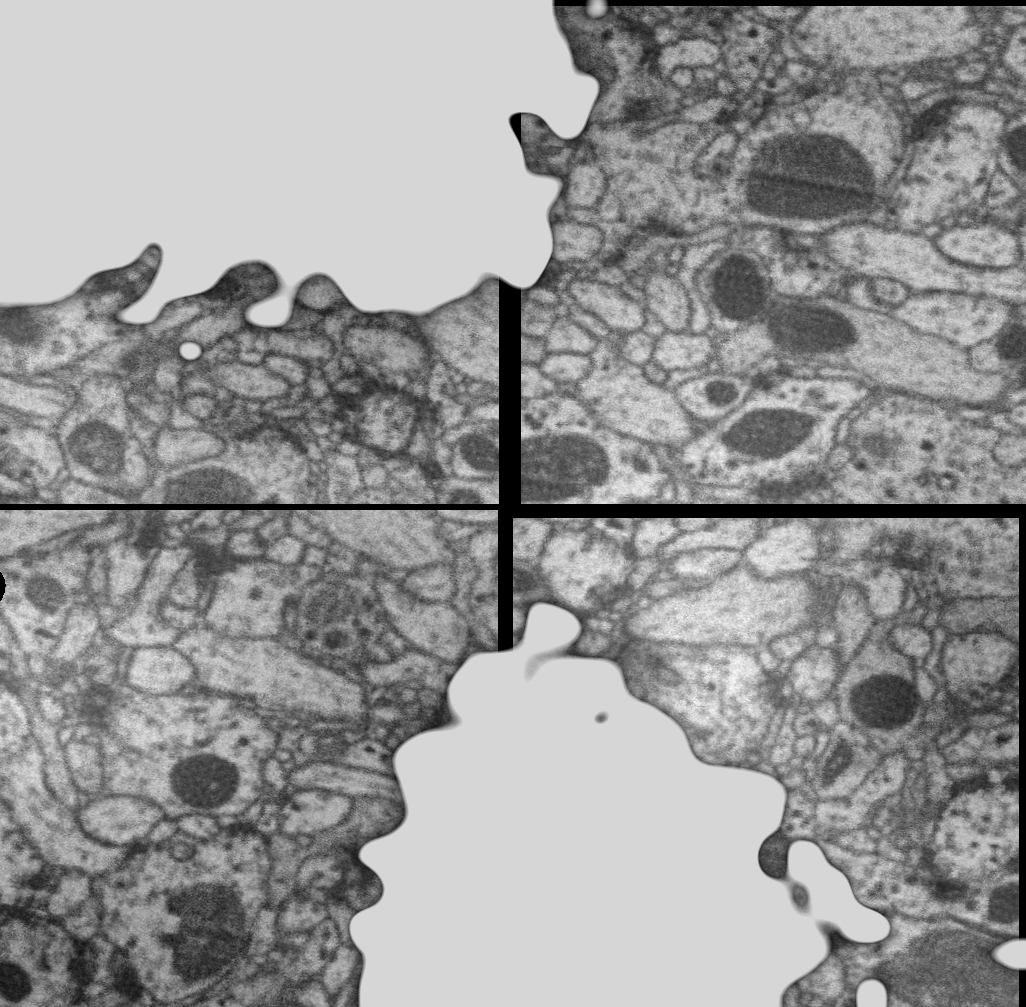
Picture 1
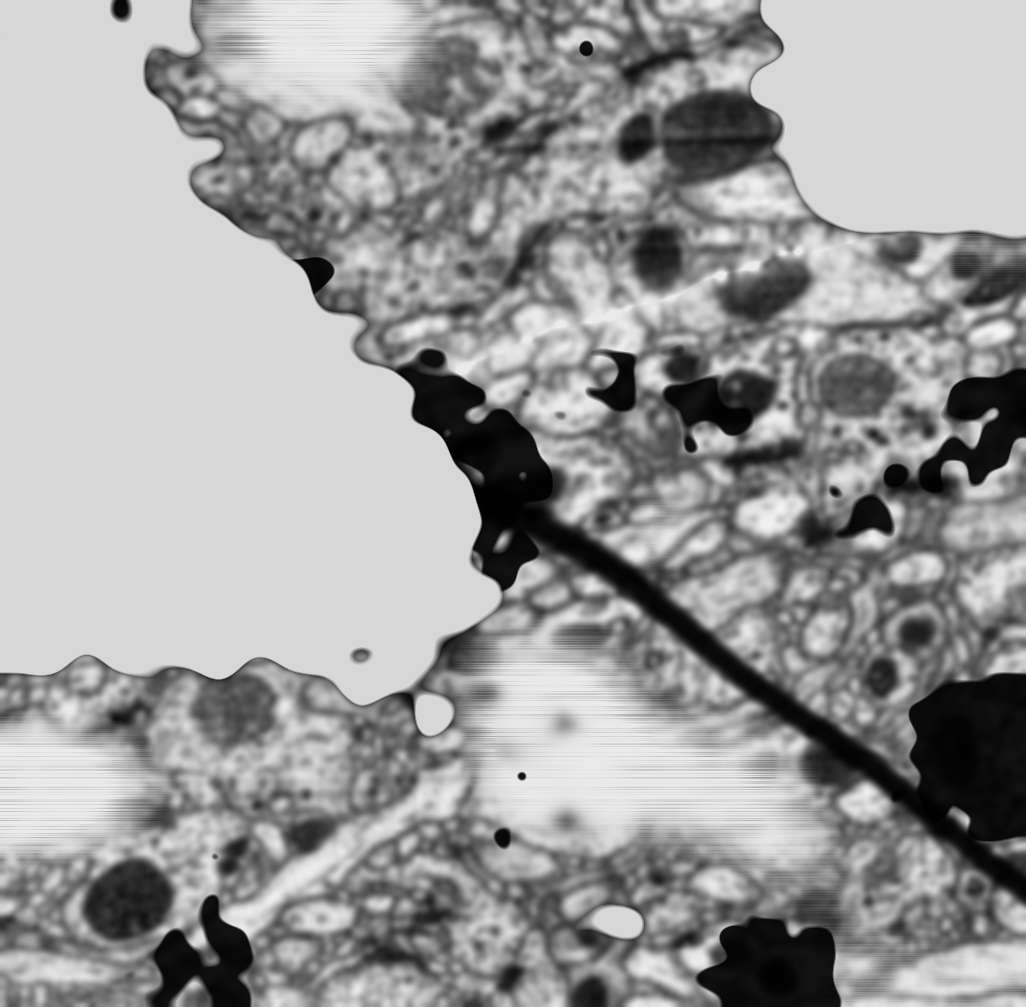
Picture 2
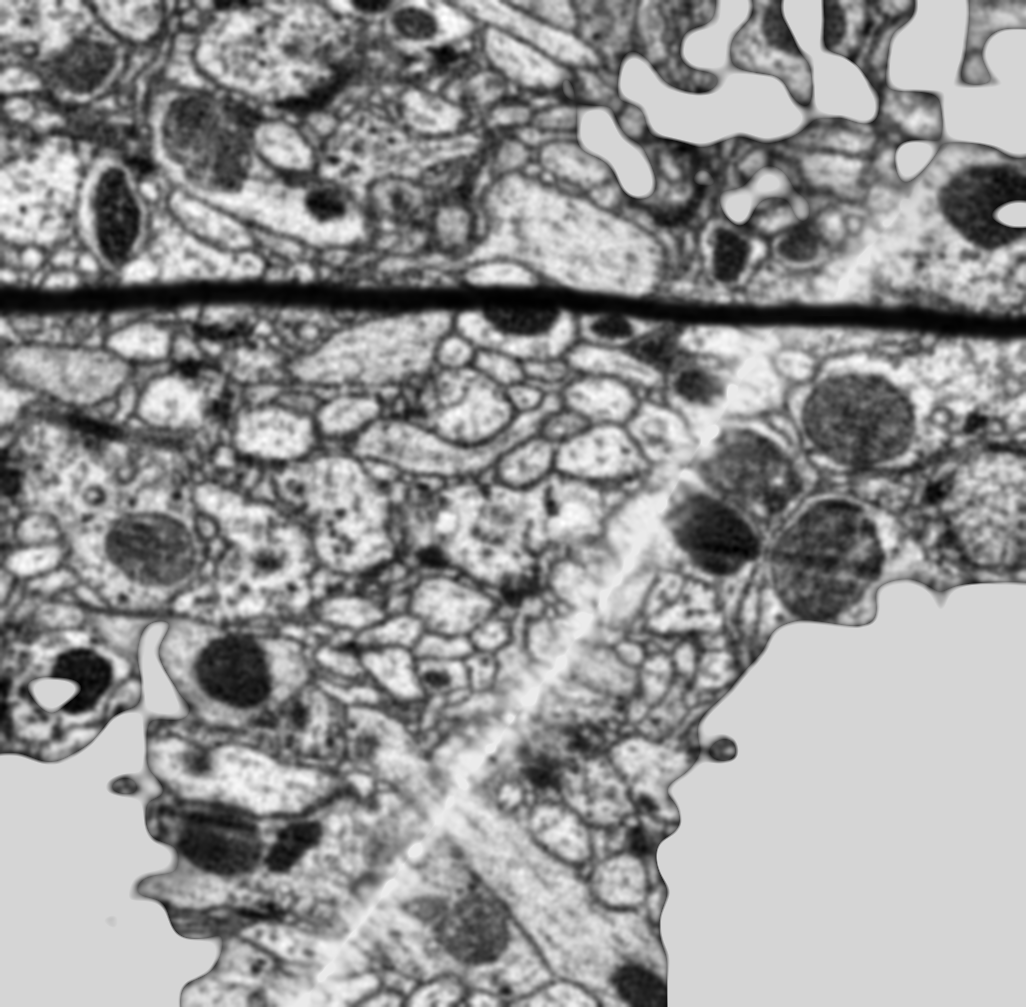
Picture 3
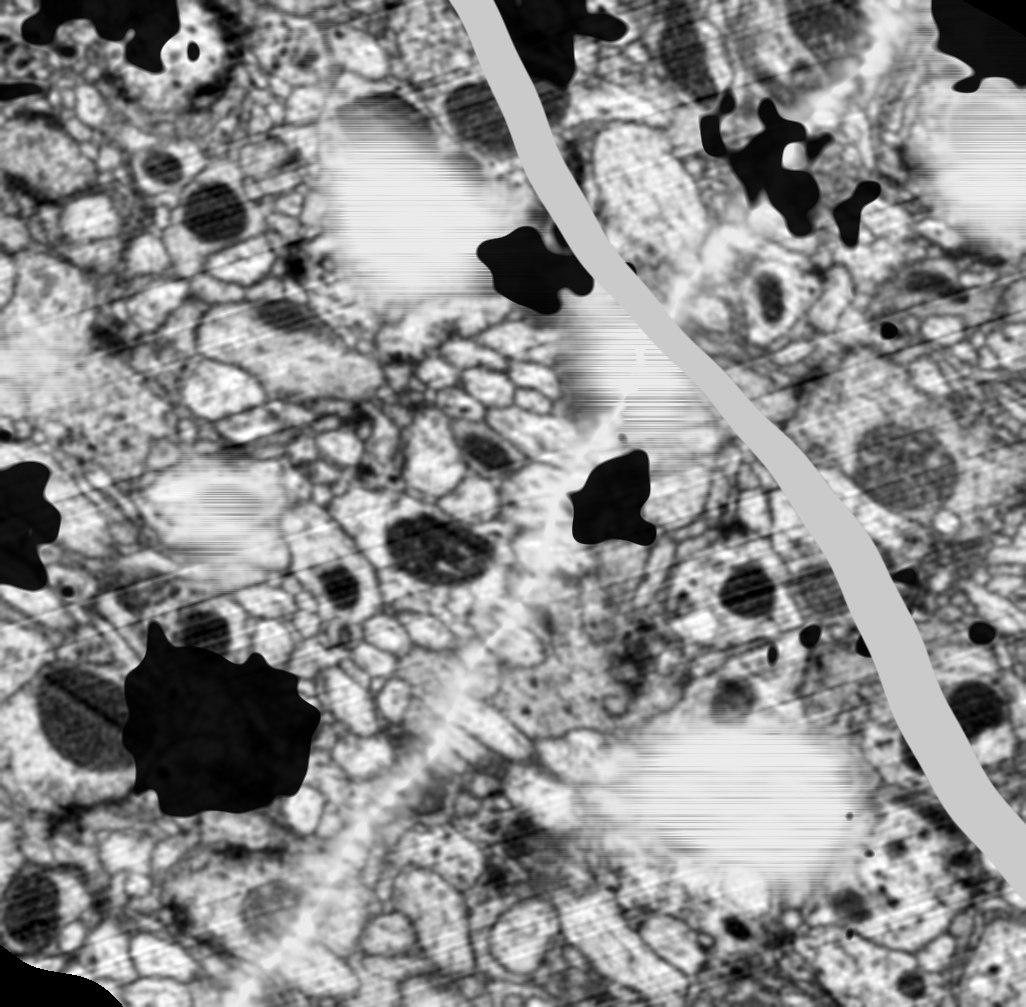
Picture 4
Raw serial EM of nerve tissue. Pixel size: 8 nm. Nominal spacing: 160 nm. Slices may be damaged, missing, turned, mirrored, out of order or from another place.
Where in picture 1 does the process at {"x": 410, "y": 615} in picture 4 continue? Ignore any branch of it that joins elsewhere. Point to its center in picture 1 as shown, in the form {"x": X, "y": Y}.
{"x": 527, "y": 381}

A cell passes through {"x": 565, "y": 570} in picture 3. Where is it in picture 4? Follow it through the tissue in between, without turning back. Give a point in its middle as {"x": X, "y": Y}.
{"x": 522, "y": 650}

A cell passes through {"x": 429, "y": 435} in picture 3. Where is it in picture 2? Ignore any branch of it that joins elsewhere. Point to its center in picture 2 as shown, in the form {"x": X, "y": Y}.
{"x": 640, "y": 547}

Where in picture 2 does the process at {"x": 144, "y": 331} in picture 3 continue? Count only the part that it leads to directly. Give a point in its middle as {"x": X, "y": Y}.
{"x": 922, "y": 569}

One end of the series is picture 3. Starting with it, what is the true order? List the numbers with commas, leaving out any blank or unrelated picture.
3, 2, 1, 4

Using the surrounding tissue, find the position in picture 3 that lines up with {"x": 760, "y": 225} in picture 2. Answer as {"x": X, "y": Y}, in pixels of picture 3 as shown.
{"x": 191, "y": 732}

